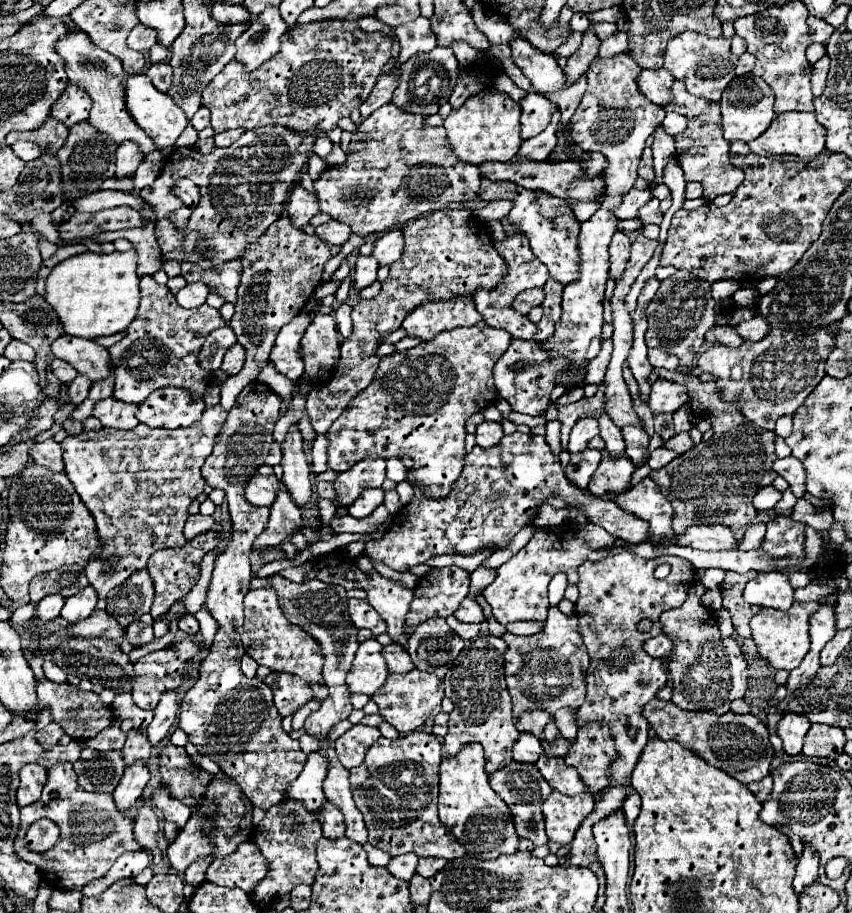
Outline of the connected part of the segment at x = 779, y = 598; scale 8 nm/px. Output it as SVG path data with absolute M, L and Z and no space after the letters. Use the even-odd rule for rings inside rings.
M763 572L763 574L757 574L755 580L747 582L743 598L749 604L769 606L775 610L787 610L793 604L793 588L789 584L787 574Z

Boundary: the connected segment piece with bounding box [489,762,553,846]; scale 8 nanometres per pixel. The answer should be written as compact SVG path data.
M511 762L505 768L501 768L501 772L495 772L493 776L489 776L489 780L491 780L491 788L495 790L495 794L501 796L505 800L505 804L509 806L511 816L513 816L513 824L515 824L515 832L521 838L529 838L535 846L547 844L549 838L547 838L545 826L543 826L541 804L553 790L547 784L547 780L537 772L537 766L535 764Z

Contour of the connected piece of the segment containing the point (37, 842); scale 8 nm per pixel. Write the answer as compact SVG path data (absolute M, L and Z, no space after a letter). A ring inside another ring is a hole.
M37 820L29 826L25 844L33 852L47 852L59 838L59 828L51 820Z

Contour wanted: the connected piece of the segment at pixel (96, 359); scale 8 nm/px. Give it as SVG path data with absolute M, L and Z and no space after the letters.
M61 336L51 344L51 352L91 380L103 380L103 376L109 376L109 354L93 340Z

